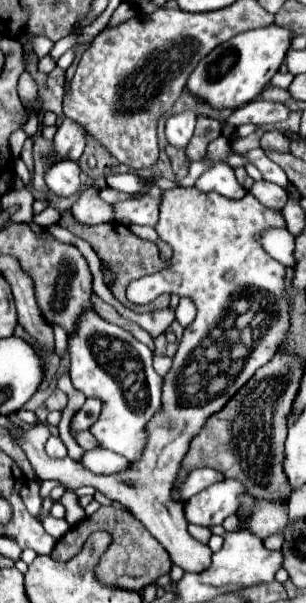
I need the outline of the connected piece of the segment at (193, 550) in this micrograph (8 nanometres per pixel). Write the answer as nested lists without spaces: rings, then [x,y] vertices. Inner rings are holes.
[[[196,188],[162,190],[156,232],[172,246],[174,256],[168,268],[132,282],[126,290],[126,298],[132,304],[144,306],[150,304],[152,298],[168,292],[190,298],[198,312],[182,334],[172,370],[164,376],[162,408],[146,424],[148,442],[138,460],[130,462],[128,468],[120,472],[94,474],[80,462],[46,456],[44,446],[51,436],[46,424],[16,432],[40,480],[56,480],[66,490],[92,486],[110,500],[124,504],[184,572],[206,570],[210,566],[212,550],[190,536],[182,504],[170,498],[178,466],[204,420],[216,410],[222,410],[232,394],[236,394],[260,366],[272,360],[278,342],[288,330],[284,266],[270,258],[256,242],[256,234],[270,226],[286,226],[286,222],[280,212],[268,210],[252,194],[230,200],[216,192],[198,194]]]

